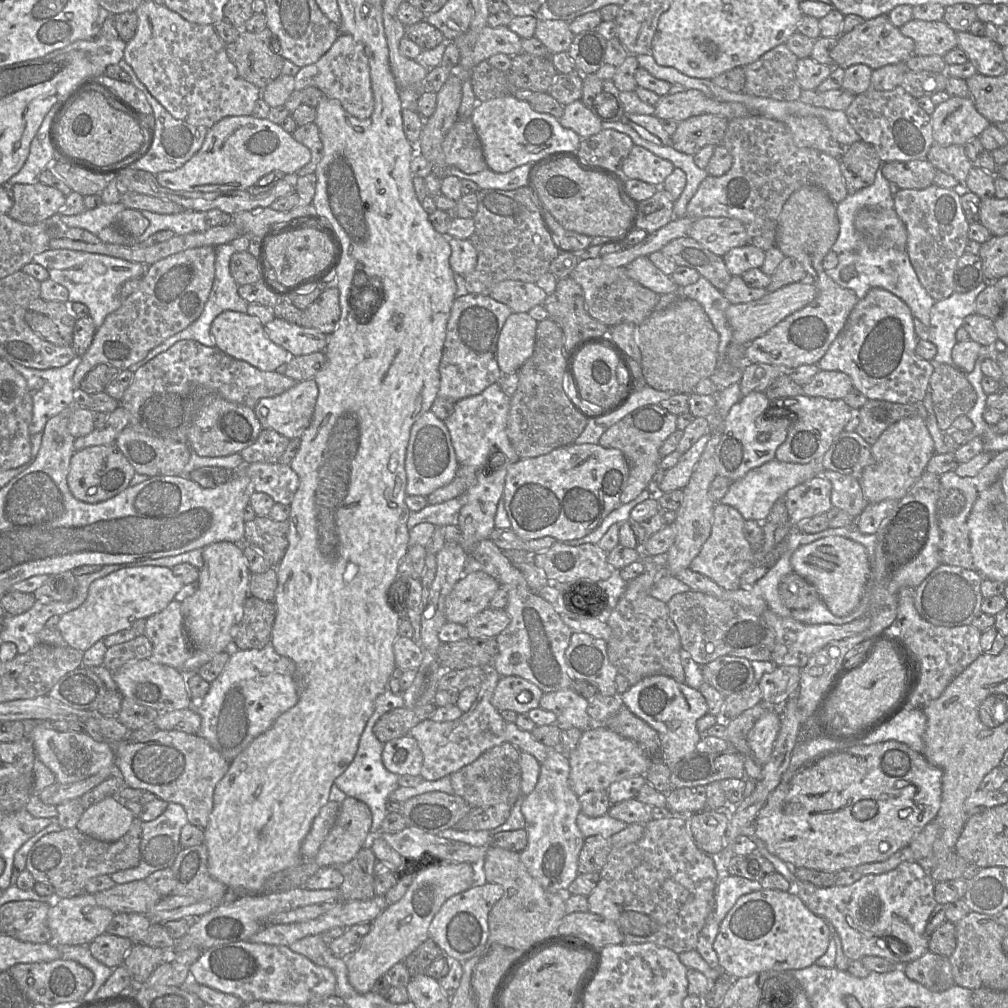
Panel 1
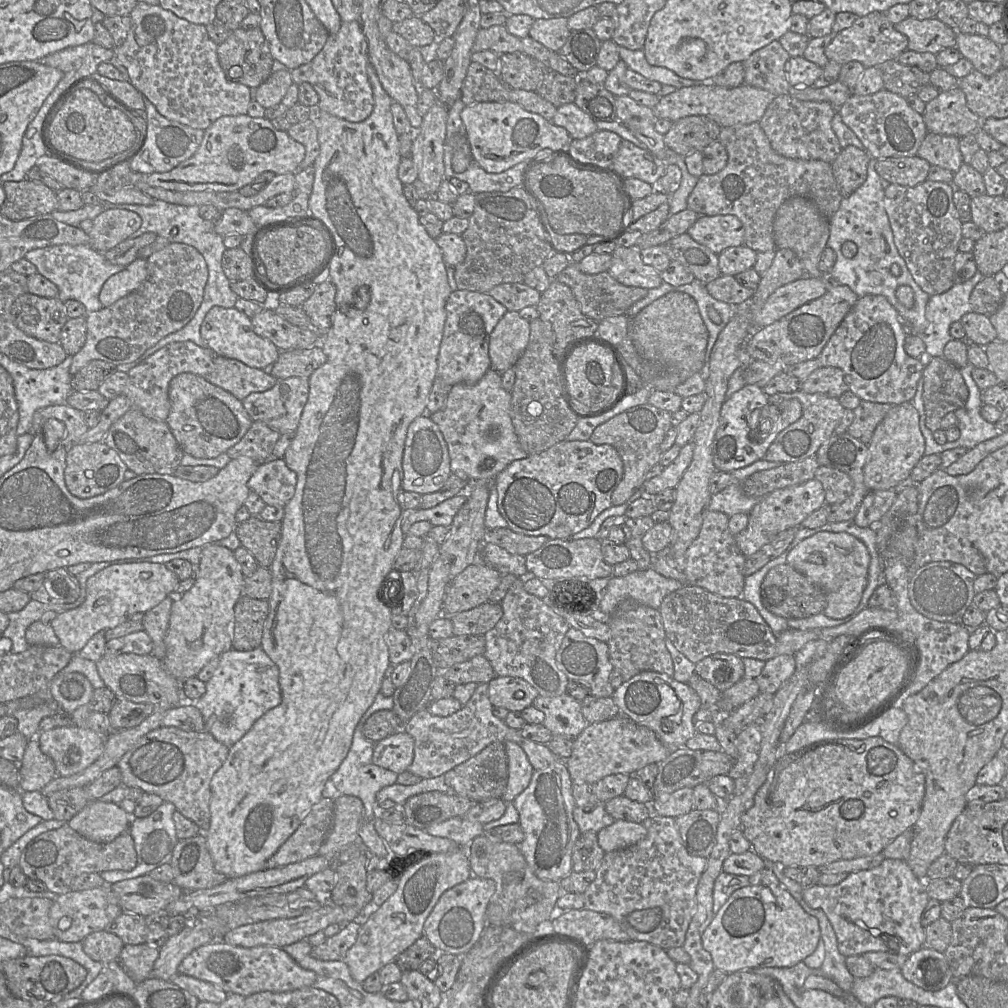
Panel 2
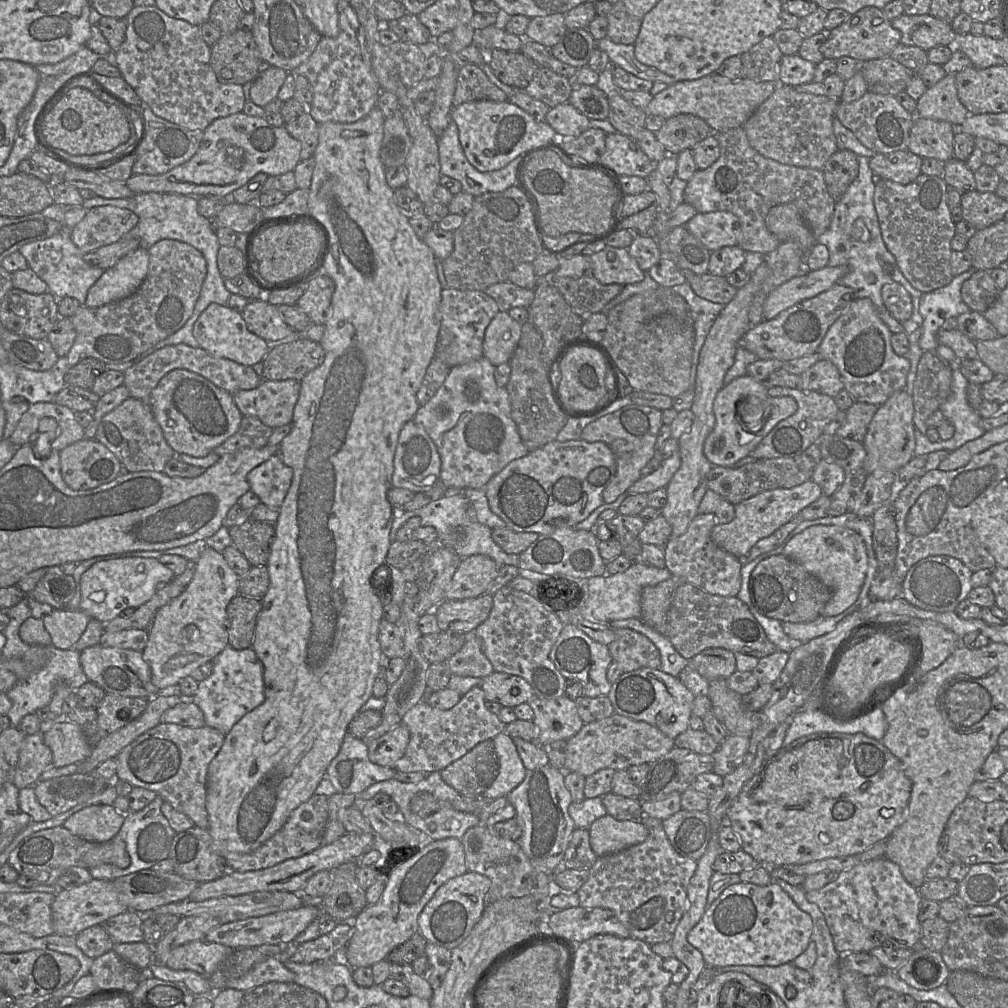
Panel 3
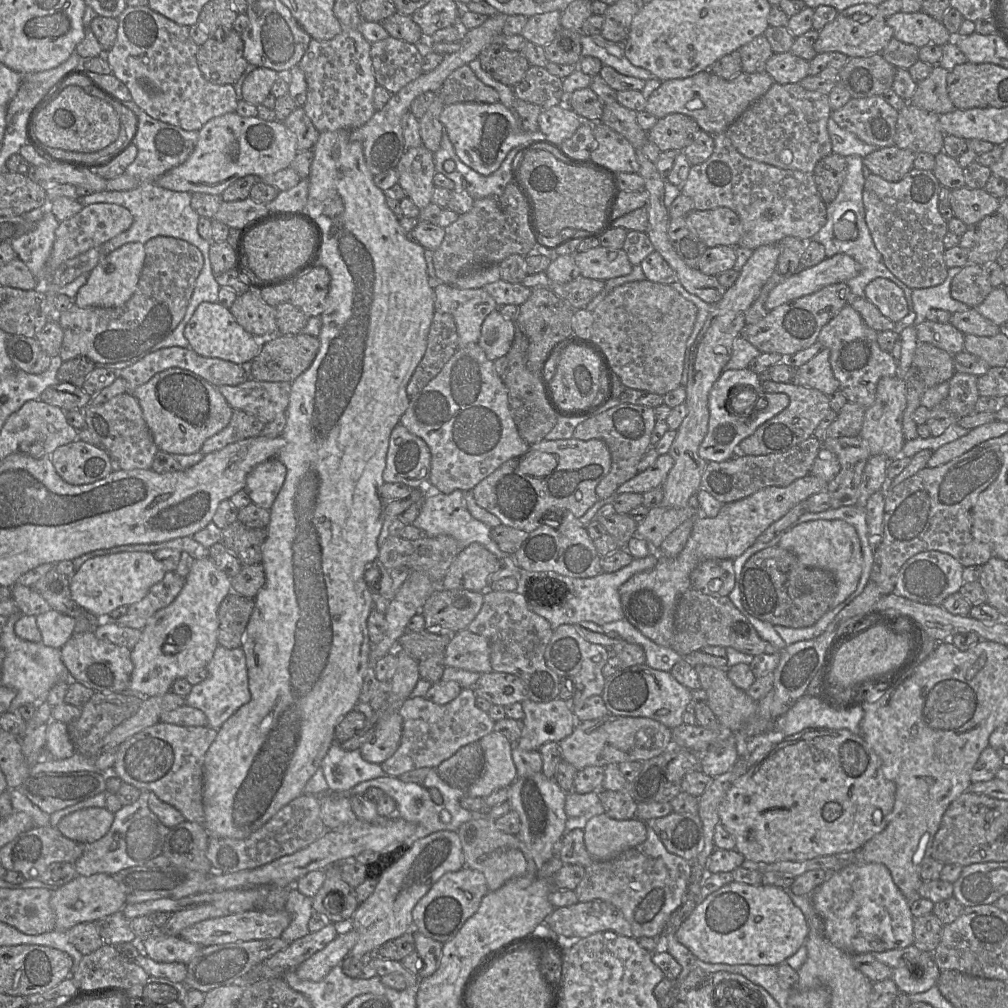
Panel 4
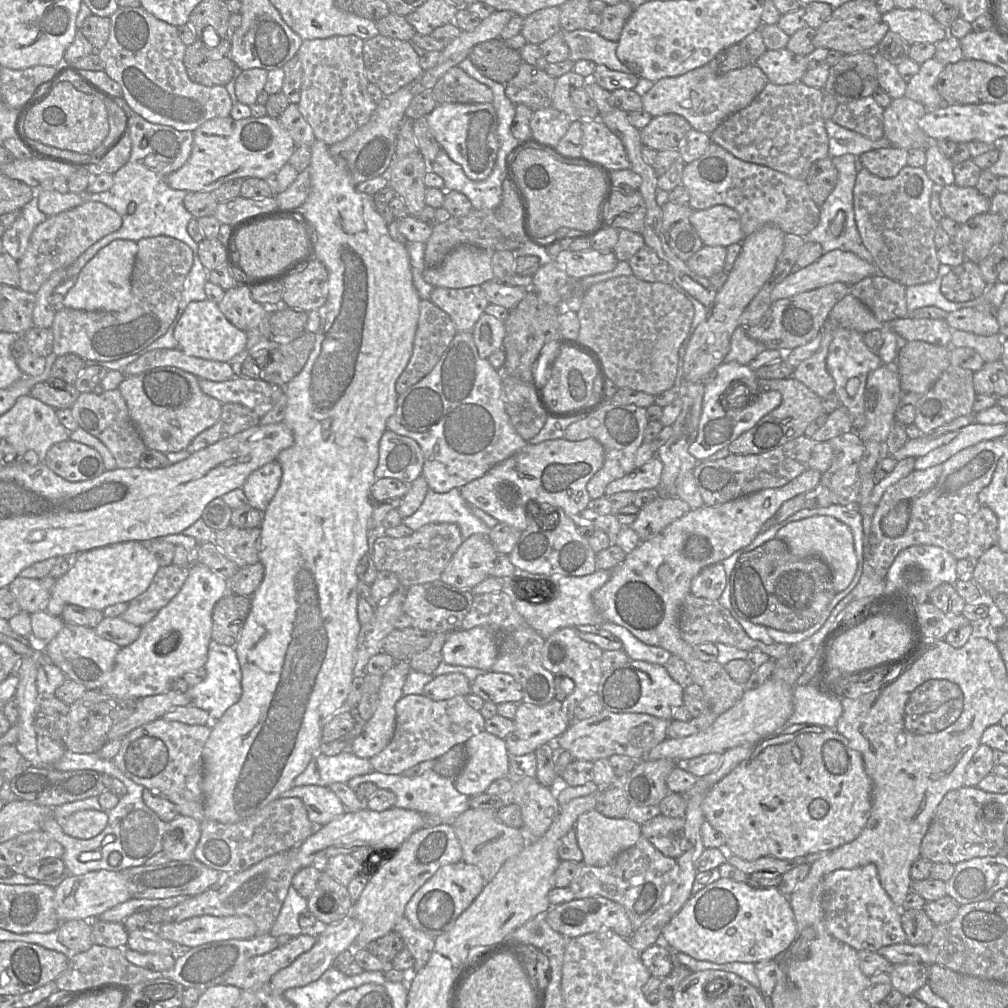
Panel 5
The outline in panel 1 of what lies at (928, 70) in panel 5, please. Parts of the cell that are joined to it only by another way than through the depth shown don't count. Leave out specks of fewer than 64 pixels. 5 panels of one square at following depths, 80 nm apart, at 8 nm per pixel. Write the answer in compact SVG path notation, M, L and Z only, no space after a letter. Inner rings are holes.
M949 96L937 104L930 116L934 141L942 146L964 146L971 139L979 137L981 132L991 125L990 121L977 111L971 98L958 96Z

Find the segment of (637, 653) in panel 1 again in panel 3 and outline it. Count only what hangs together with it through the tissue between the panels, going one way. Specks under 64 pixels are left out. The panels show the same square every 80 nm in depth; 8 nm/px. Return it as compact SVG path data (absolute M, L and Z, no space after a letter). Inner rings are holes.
M617 629L613 642L608 645L608 650L623 673L640 668L660 669L659 650L649 638L634 630Z

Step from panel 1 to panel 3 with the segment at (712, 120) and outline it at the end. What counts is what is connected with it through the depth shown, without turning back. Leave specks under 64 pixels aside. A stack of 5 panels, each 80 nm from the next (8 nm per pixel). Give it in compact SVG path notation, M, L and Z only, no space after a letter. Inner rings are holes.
M679 114L666 119L654 134L666 155L678 155L684 150L692 150L713 133L703 119L692 114Z

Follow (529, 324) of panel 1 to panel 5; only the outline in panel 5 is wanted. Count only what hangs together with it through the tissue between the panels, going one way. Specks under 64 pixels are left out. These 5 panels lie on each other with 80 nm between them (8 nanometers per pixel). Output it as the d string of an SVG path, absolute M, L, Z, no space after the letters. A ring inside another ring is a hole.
M483 314L471 333L479 356L488 359L492 353L503 348L506 328L504 322L496 317Z

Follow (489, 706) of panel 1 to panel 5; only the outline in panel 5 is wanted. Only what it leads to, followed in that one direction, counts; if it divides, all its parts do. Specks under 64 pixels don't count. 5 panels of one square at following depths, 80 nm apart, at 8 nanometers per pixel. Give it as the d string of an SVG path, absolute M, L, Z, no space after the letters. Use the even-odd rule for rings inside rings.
M403 695L397 701L395 711L396 724L390 743L369 759L373 769L383 774L401 774L421 762L435 760L485 729L485 718L480 711L469 706L463 695L442 701L424 695Z

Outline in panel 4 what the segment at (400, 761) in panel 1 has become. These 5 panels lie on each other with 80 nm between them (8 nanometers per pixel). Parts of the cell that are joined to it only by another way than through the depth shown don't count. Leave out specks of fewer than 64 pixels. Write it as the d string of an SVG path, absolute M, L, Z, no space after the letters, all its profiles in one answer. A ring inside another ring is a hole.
M399 712L381 716L375 724L372 739L359 748L361 756L370 763L383 763L398 749L401 735L402 718Z

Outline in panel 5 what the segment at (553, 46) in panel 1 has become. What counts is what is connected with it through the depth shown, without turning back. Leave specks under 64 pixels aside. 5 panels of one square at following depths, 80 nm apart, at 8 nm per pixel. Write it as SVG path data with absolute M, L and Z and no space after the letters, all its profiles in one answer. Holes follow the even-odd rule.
M559 8L538 10L523 20L521 35L527 43L540 45L556 33L561 32Z

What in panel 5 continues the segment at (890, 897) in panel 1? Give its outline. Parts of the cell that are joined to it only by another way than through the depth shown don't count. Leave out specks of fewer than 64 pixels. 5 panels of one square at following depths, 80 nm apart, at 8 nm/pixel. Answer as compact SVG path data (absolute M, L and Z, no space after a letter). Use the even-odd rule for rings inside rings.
M874 864L830 873L823 883L821 904L827 932L856 951L877 952L883 947L907 942L901 922L903 909L894 904L882 887Z

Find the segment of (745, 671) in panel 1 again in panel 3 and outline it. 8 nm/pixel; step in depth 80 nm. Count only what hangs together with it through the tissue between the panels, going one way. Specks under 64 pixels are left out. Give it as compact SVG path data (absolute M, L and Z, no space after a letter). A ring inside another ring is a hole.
M722 648L703 650L690 659L689 663L707 680L727 680L737 670L734 653Z

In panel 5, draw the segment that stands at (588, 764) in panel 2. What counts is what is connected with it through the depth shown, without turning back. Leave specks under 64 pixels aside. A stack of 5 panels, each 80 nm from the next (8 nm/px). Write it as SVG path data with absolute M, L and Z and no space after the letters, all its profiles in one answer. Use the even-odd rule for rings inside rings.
M603 710L588 719L574 721L554 743L567 750L574 760L595 762L613 755L626 755L640 761L667 738L667 727L667 720L649 714Z

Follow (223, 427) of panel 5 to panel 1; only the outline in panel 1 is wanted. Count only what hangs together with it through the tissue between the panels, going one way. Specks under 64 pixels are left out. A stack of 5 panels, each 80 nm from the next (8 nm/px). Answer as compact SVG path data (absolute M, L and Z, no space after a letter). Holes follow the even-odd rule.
M262 429L257 440L239 454L245 464L276 463L286 450L290 439L271 429Z

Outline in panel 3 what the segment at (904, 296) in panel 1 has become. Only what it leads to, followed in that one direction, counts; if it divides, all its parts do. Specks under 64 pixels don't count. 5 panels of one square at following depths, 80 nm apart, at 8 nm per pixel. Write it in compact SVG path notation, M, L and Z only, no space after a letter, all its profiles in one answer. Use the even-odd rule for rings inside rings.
M858 155L858 174L843 196L836 201L830 225L817 238L817 242L828 248L829 266L847 265L849 267L849 272L842 277L840 283L850 287L856 299L869 298L876 308L886 308L881 297L881 289L885 284L897 282L909 292L913 305L912 315L908 320L902 322L905 334L908 335L922 326L923 318L920 314L920 299L923 293L914 288L905 278L897 267L895 257L887 249L883 241L873 202L876 177L869 166L869 159ZM857 219L862 219L864 225L860 239L853 239L851 230ZM869 274L875 276L875 282L868 282L867 276Z

